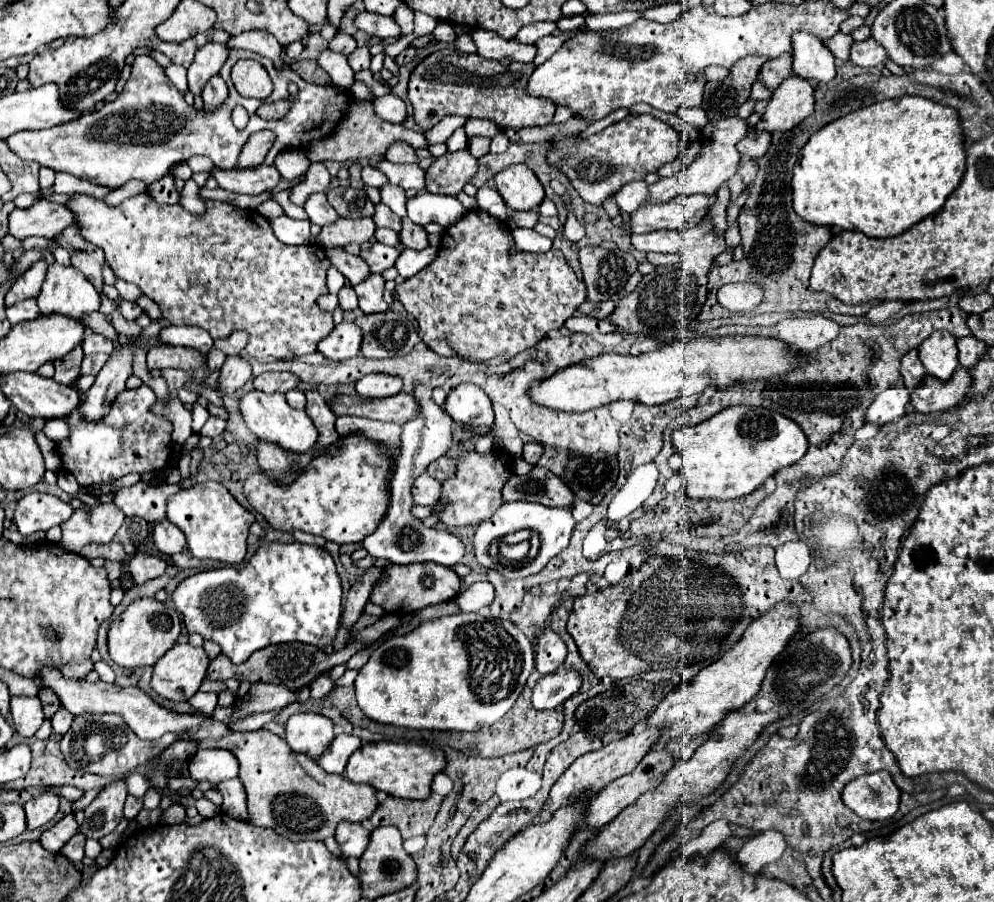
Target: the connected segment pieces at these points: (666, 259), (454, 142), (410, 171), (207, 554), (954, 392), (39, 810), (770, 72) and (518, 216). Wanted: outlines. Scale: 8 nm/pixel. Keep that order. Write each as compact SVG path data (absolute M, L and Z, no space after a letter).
M648 253L646 259L652 263L652 265L674 265L674 263L680 263L680 253L674 253L674 255L662 255L662 253Z
M462 127L456 129L452 133L452 137L446 141L446 145L448 145L448 151L462 151L462 149L466 149L468 147L468 139L464 135L464 129Z
M382 161L378 163L378 169L388 177L388 181L392 185L400 185L404 189L418 189L422 191L424 189L424 171L414 163L414 165L408 165L408 163L390 163L390 161Z
M206 481L168 499L168 521L182 529L188 541L188 549L196 559L212 559L234 567L240 565L246 557L248 529L256 521L256 517L254 513L246 511L224 485Z
M964 367L954 371L954 375L948 381L926 375L922 385L912 391L910 403L918 413L948 411L966 397L970 387L972 387L972 375Z
M48 789L38 791L38 793L24 805L28 829L36 829L36 827L42 827L42 825L46 825L48 821L52 821L54 815L58 813L58 805L60 805L60 799L58 799L58 795L56 795L54 791L48 791Z
M784 53L776 59L770 59L764 63L762 71L760 71L760 81L768 87L768 89L776 89L784 79L788 79L792 75L792 55Z
M512 211L510 219L516 227L533 228L538 223L538 211Z

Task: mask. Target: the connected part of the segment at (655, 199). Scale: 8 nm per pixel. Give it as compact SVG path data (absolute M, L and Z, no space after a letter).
M730 117L730 119L718 119L718 121L710 121L704 131L702 131L702 153L700 157L686 165L680 175L670 177L670 179L658 179L658 183L650 185L650 195L646 199L646 203L658 205L658 203L666 203L670 199L674 199L676 195L684 195L684 193L716 193L720 189L722 183L726 183L730 177L736 175L738 167L740 167L740 153L736 149L736 143L740 139L744 139L750 133L750 125L746 119L740 117Z

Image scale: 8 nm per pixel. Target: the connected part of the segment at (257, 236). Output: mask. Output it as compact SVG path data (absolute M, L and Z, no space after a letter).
M140 193L136 197L130 197L130 199L122 201L118 207L106 207L106 203L102 199L94 199L90 195L74 195L72 201L68 201L66 205L74 211L78 225L82 227L84 239L104 251L106 263L112 267L116 277L138 285L142 295L150 297L160 307L162 317L168 319L172 325L198 325L198 327L206 329L212 335L212 339L226 339L234 331L246 331L250 335L250 339L248 339L248 345L244 347L244 353L248 353L248 355L252 355L256 359L260 359L260 357L296 359L296 357L302 357L306 353L314 353L314 351L318 351L318 343L322 339L326 339L330 335L330 331L334 329L332 313L320 309L320 305L318 305L318 297L328 295L326 271L330 267L330 263L326 263L326 255L322 255L322 247L316 245L316 243L314 245L298 245L298 247L282 243L274 235L268 219L264 219L254 209L240 209L240 207L234 207L234 205L222 203L222 201L206 201L206 215L204 217L194 217L186 209L182 209L180 205L158 205L146 193Z

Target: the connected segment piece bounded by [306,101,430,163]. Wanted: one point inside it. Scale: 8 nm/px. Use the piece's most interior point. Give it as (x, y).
(363, 134)

